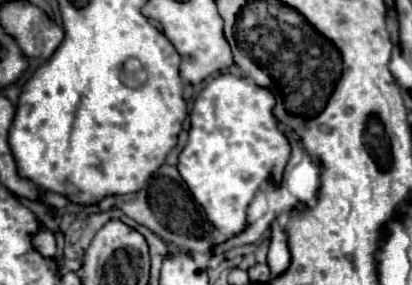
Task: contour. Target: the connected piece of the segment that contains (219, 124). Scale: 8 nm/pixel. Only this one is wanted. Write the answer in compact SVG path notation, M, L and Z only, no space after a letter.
M230 73L214 77L194 101L194 107L190 111L190 137L188 145L180 153L178 171L186 181L190 193L194 195L196 203L200 203L206 211L208 223L214 227L210 241L214 247L240 235L248 227L246 209L264 183L280 185L282 181L282 171L290 157L290 143L286 135L278 129L272 107L274 95L268 89L262 89L246 79L238 79Z

